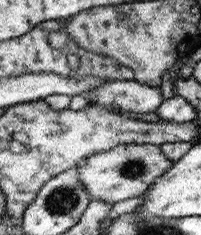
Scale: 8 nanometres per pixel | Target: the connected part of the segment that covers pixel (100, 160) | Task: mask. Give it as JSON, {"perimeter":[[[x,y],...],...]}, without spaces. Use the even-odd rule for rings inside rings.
{"perimeter":[[[120,144],[110,150],[96,152],[78,163],[80,183],[86,187],[91,201],[101,199],[106,203],[118,203],[124,199],[141,196],[148,186],[174,164],[160,146],[152,144]]]}

